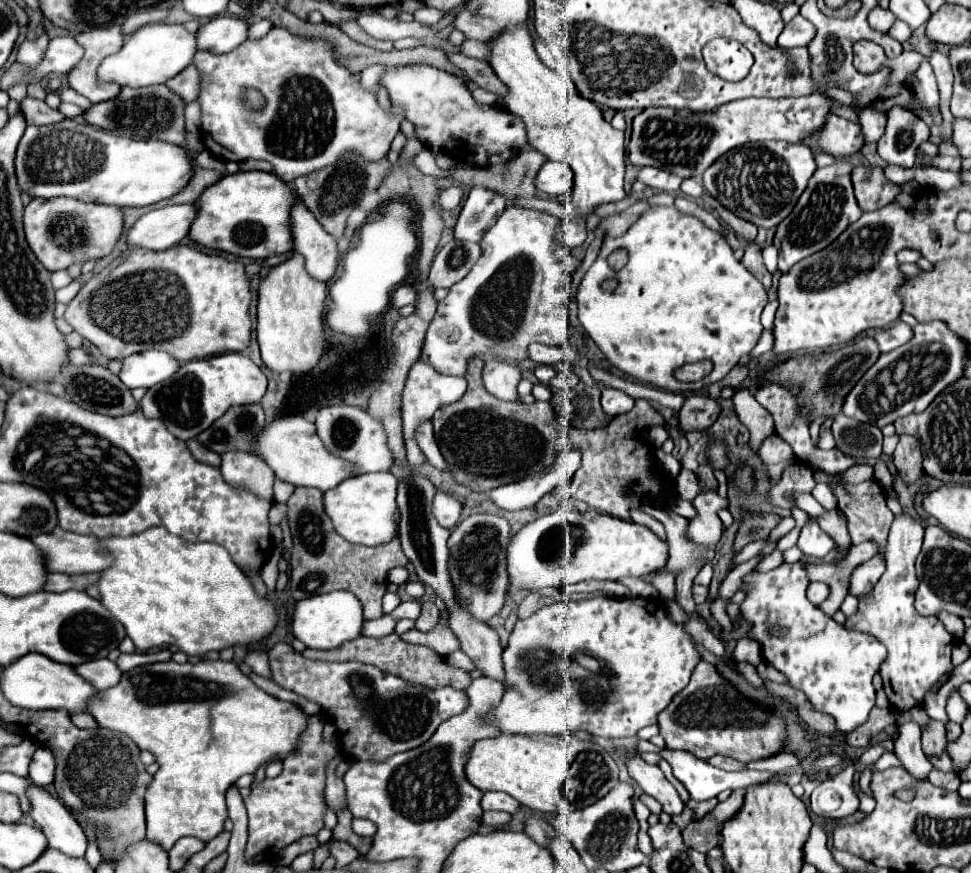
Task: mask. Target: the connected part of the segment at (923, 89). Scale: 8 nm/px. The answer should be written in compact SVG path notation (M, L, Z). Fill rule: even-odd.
M924 57L924 61L920 63L920 67L916 69L916 77L920 79L920 85L916 89L916 95L922 99L922 103L926 103L928 107L936 107L940 101L940 93L938 93L938 85L936 85L936 77L930 65L930 59Z

